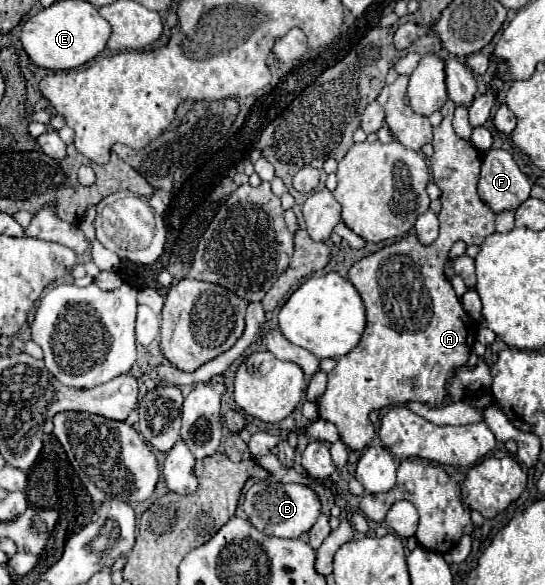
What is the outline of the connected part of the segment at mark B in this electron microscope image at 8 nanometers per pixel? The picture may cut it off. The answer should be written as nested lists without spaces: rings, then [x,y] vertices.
[[[259,481],[255,483],[247,493],[245,493],[245,501],[243,501],[243,509],[251,521],[251,525],[265,533],[265,535],[273,535],[273,537],[287,537],[287,539],[295,539],[305,535],[317,521],[319,517],[319,497],[311,487],[305,485],[297,485],[297,483],[265,483]]]

